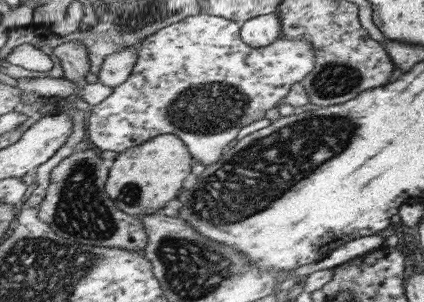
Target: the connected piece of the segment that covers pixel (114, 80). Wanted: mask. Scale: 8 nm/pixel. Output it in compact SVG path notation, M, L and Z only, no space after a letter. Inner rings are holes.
M140 44L128 47L125 51L113 53L108 59L104 61L103 68L98 74L98 80L103 86L110 88L117 88L119 85L125 84L137 63L137 50Z

